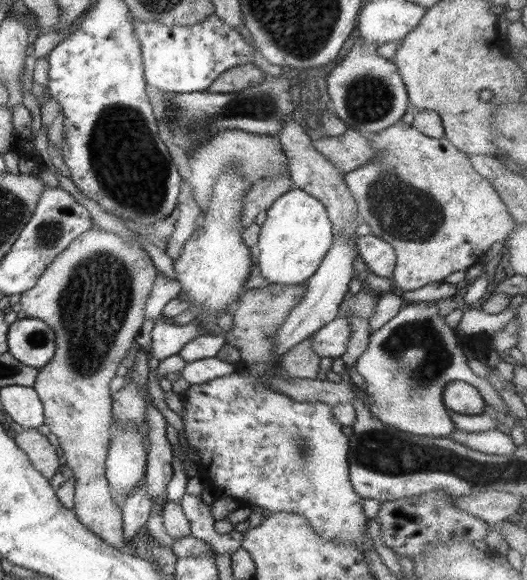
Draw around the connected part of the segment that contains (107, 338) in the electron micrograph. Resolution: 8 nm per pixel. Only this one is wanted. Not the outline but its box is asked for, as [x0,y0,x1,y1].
[19,228,155,551]

